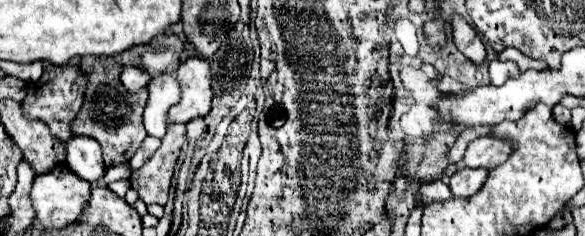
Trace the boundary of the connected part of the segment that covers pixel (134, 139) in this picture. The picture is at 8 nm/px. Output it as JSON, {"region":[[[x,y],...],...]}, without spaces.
{"region":[[[83,56],[79,58],[77,68],[83,72],[83,76],[87,76],[87,88],[83,108],[71,124],[73,134],[95,138],[103,148],[105,166],[127,164],[141,146],[141,142],[147,138],[147,132],[143,128],[143,108],[147,94],[129,94],[127,88],[123,88],[119,80],[121,64],[111,56]]]}

